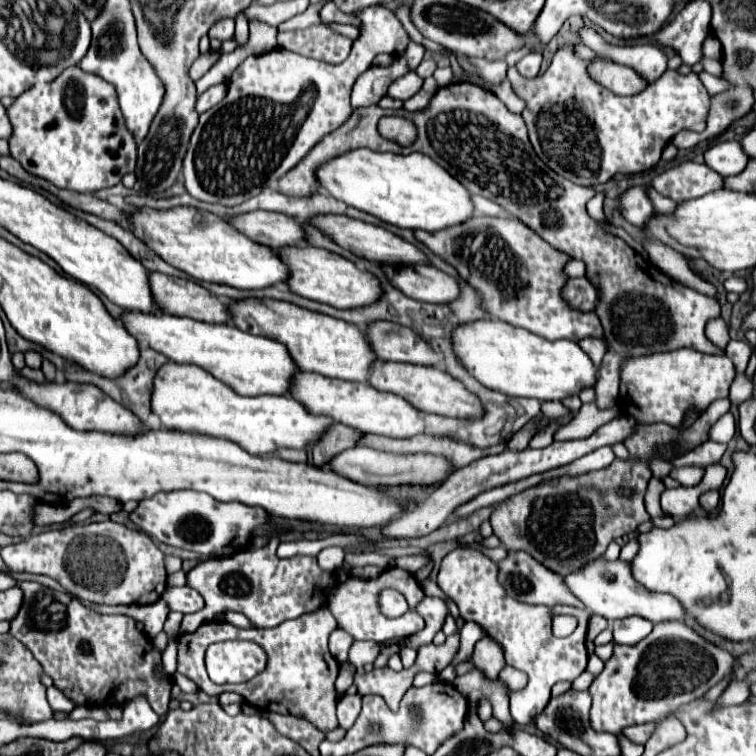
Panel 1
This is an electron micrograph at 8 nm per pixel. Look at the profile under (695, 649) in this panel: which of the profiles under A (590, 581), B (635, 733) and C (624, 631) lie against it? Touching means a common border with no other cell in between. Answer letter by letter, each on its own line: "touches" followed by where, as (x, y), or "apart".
A: touches (668, 620)
B: touches (638, 724)
C: touches (638, 641)

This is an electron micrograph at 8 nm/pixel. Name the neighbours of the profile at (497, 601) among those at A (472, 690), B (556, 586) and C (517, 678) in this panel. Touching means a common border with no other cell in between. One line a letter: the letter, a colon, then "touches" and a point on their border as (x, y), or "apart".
A: touches (510, 711)
B: touches (525, 602)
C: touches (522, 672)

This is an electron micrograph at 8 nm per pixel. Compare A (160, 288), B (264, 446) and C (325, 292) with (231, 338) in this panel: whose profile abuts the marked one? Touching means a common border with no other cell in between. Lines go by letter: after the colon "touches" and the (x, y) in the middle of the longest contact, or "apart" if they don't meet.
A: touches (193, 318)
B: touches (223, 382)
C: apart

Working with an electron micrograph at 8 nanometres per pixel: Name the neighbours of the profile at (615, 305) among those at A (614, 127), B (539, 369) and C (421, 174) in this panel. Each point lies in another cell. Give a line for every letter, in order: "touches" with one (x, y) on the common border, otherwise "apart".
A: touches (544, 162)
B: touches (597, 377)
C: touches (344, 151)

